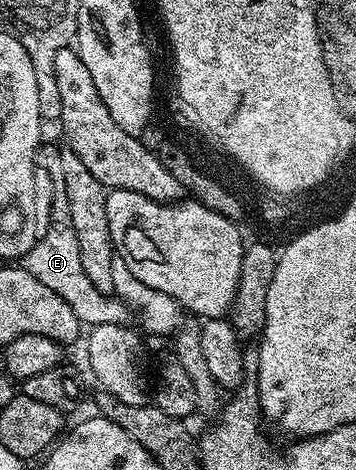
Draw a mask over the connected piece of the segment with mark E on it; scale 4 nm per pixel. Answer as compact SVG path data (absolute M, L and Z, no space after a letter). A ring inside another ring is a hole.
M52 153L47 159L47 175L55 186L55 196L51 199L51 224L36 238L33 249L23 256L21 263L27 272L41 285L53 289L57 297L69 301L69 309L77 313L80 324L88 328L110 323L130 324L133 312L122 299L114 294L101 291L89 281L84 266L81 265L81 252L77 249L77 233L73 233L73 217L69 217L69 197L65 197L65 173L61 173L61 161L58 154Z

